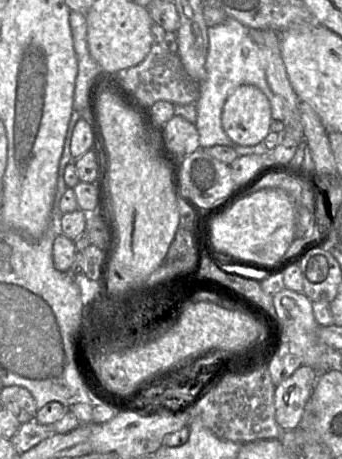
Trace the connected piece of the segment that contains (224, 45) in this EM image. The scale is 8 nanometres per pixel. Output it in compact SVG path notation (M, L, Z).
M229 16L222 23L214 27L208 27L209 45L205 61L206 77L199 83L200 95L195 102L197 110L195 126L198 131L201 148L208 148L214 145L230 146L235 149L239 156L249 154L268 155L270 153L263 141L253 146L242 146L233 142L222 127L221 114L224 103L230 92L240 85L250 84L258 87L270 102L272 118L284 120L283 102L270 89L266 80L264 50L261 50L253 41L249 30L249 27Z

